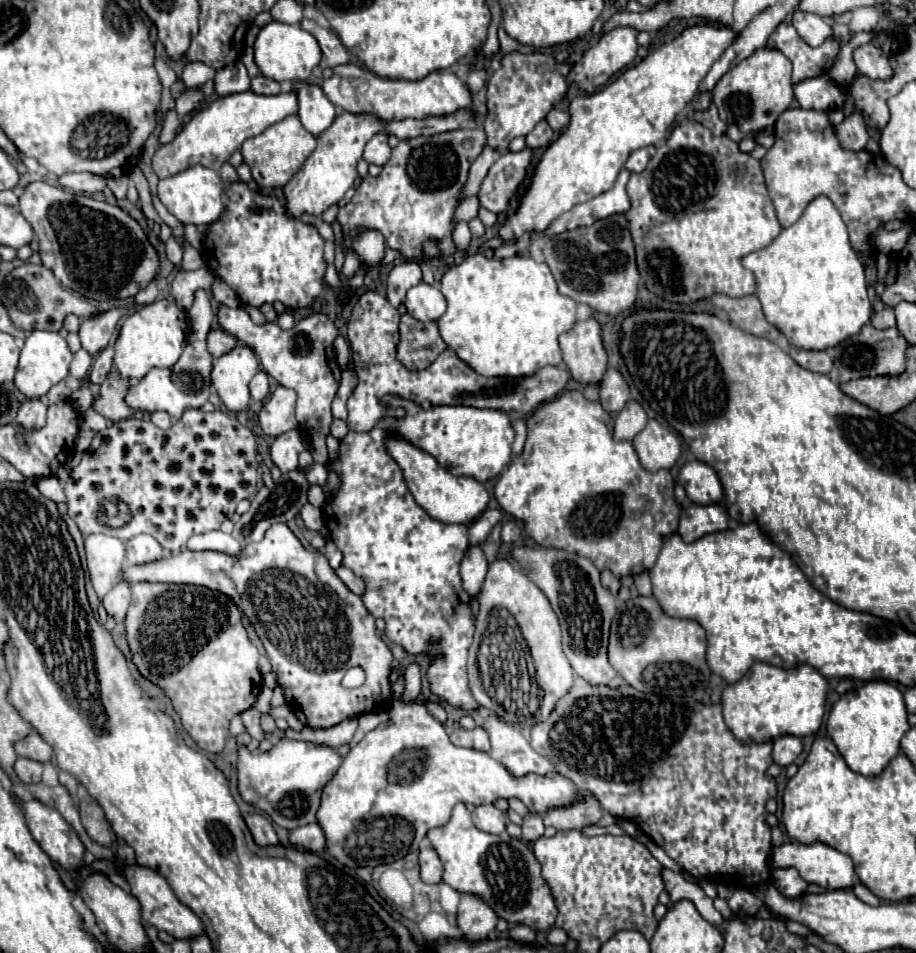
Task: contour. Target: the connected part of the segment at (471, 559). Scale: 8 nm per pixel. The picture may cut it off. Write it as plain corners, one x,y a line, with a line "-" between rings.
470,546
464,560
462,560
462,568
460,568
462,586
470,596
478,594
486,572
488,572
488,562
486,562
486,556
484,556
482,548
480,546

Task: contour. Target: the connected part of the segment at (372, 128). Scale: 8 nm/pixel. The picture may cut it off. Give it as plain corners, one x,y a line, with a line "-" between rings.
460,110
452,116
442,116
442,118
432,116
432,118
426,118
426,120
410,120
408,118
408,120
390,120
390,122
378,118
376,114
368,114
368,112
360,112
360,114
340,112
336,116
336,120
332,122
332,126
328,126
318,136
316,150
308,156
308,160
294,174
294,178
284,186
288,214
292,214
296,218
302,212
322,214
328,206
338,204
340,198
346,194
346,190
352,188
352,184
356,180
356,164
362,158
366,142
374,134
386,134
386,136
394,134
398,140
408,140
408,138
416,138
416,136
434,136
434,134
440,134
440,132
456,130
466,120
474,120
470,110

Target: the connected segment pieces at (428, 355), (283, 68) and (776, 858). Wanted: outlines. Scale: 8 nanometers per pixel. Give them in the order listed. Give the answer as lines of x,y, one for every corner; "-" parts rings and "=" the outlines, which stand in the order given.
410,314
402,316
398,360
408,370
428,368
442,350
446,350
446,344
438,334
436,322
418,322
=
272,20
266,24
254,42
254,62
260,68
260,72
276,82
294,82
294,80
308,80
312,74
312,68
320,62
320,46
318,42
300,26
284,24
=
786,842
786,844
774,846
774,850
770,854
770,862
774,864
774,868
796,868
804,880
808,880
810,884
818,884
822,888
828,888
828,890
850,888
856,882
852,858
822,844
822,842
814,842
814,844

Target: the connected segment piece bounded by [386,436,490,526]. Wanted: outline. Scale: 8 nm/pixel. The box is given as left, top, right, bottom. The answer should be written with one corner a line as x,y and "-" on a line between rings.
388,438
386,440
386,448
388,454
400,464
408,490
412,492
414,500
438,522
444,524
464,524
470,526
474,518
478,518
486,508
488,508
488,492
486,488
476,482
474,478
466,478
466,476
454,476
448,474
448,470
444,470
442,466
438,466
438,462
422,452
420,448
414,448
412,444
408,444
402,438

